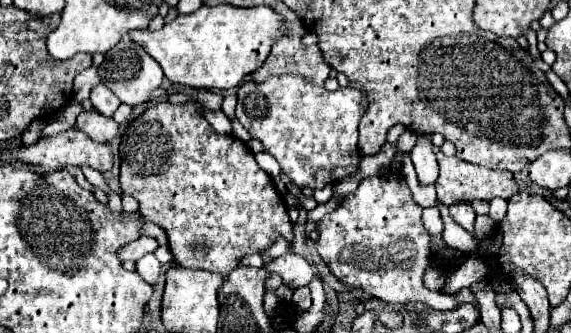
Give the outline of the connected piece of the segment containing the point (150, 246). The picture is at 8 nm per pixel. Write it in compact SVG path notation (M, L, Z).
M141 236L141 238L125 244L125 246L117 252L117 256L119 256L121 262L125 262L125 260L137 262L141 256L145 256L145 254L149 254L149 252L155 252L155 250L157 250L157 240L153 240L153 238L149 238L149 236Z

